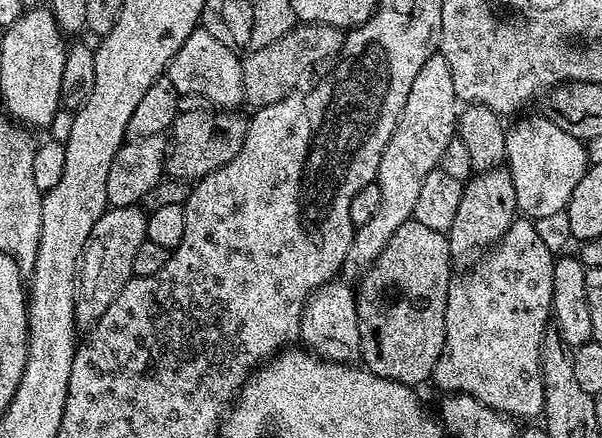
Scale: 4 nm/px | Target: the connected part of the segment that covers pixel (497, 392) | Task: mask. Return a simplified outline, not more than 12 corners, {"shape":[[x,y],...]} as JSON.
{"shape":[[517,219],[448,289],[431,380],[544,412],[554,252]]}

